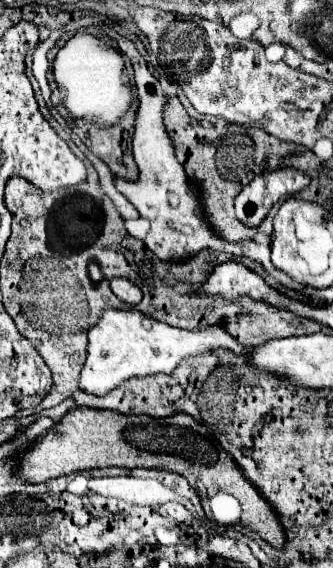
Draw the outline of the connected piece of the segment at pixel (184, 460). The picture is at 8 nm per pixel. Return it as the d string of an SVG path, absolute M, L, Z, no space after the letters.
M74 407L42 437L38 437L32 447L28 447L28 451L20 457L16 475L28 483L44 483L50 477L60 477L92 467L166 469L186 477L188 483L200 491L200 497L210 497L218 491L226 491L242 503L240 523L246 529L258 533L274 549L284 549L286 545L284 527L270 503L242 475L214 433L206 427L200 427L190 415L178 413L166 419L152 419L146 415L128 417L112 411Z

